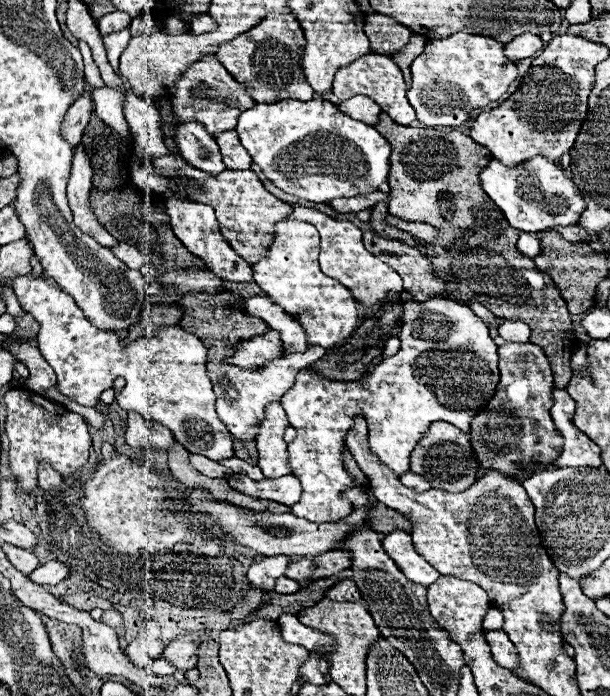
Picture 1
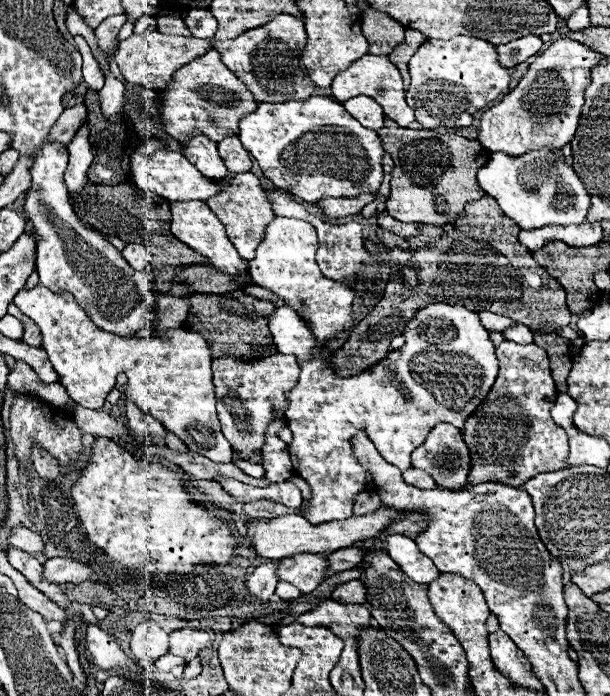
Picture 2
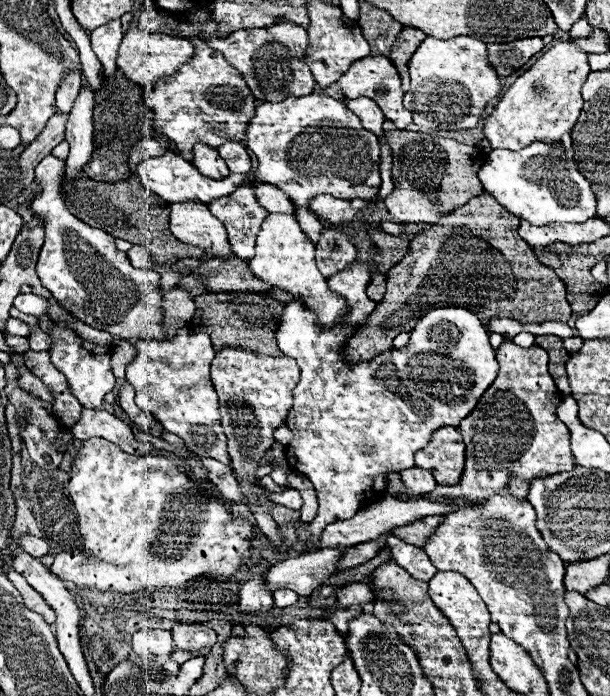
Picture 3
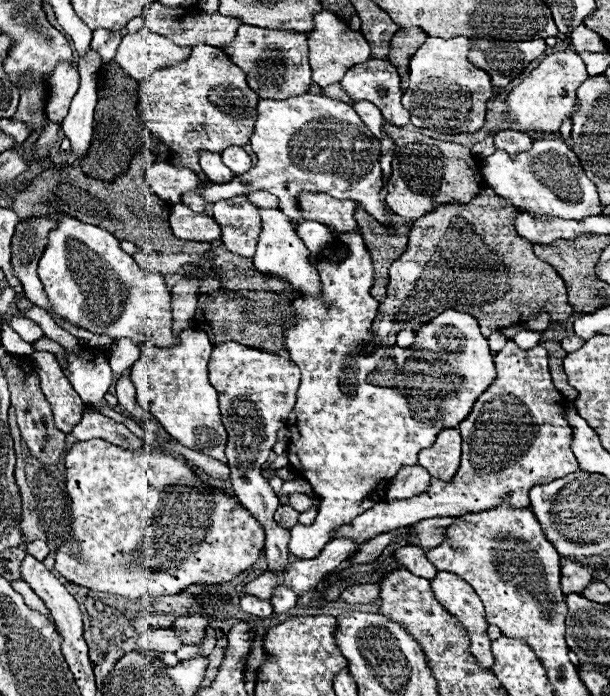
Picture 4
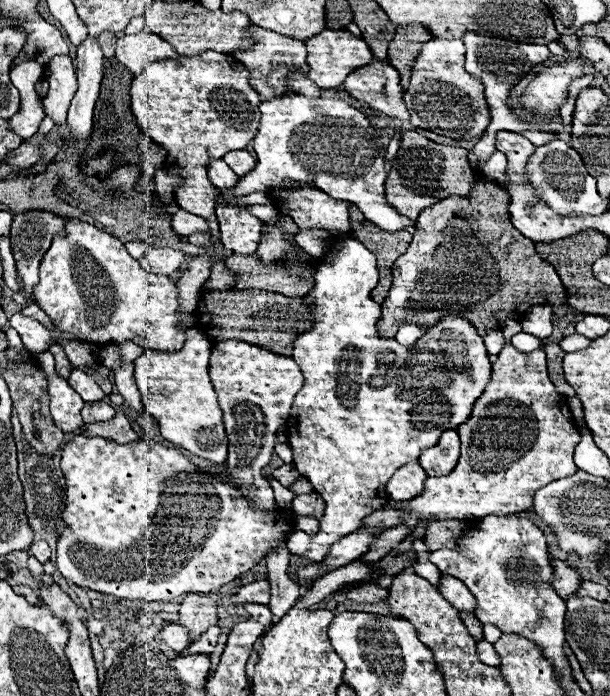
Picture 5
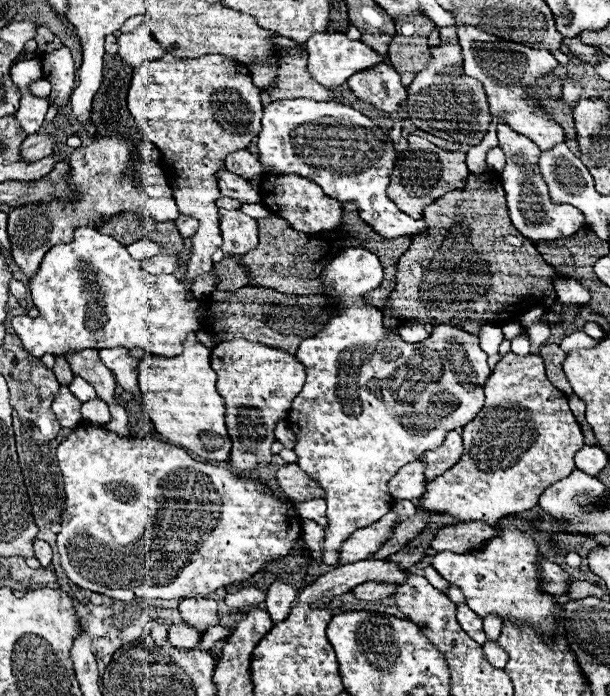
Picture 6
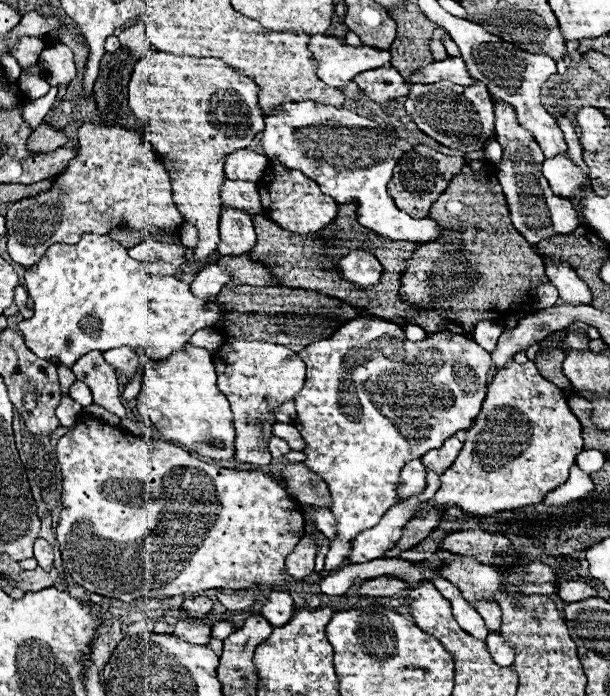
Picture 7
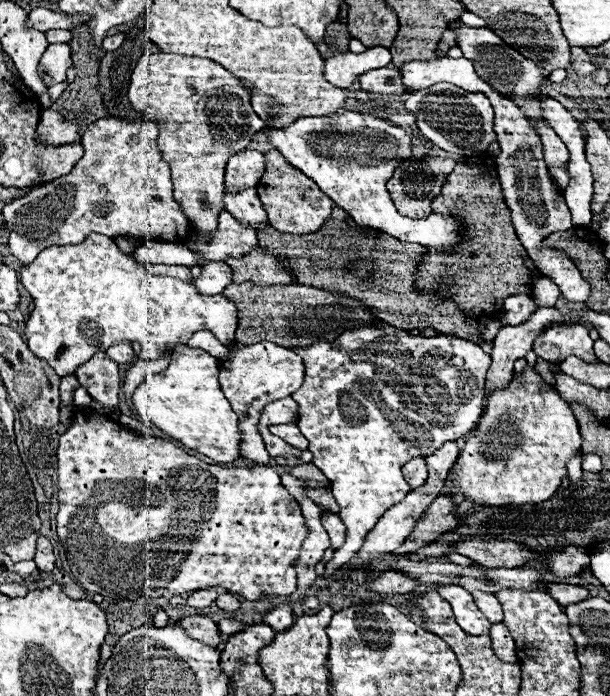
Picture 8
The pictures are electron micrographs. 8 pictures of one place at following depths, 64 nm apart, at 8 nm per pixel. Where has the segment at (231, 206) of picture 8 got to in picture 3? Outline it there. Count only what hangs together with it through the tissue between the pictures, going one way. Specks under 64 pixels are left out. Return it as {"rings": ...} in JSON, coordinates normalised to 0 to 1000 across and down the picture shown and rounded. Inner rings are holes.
{"rings":[[[321,207],[318,216],[318,233],[315,233],[334,253],[351,256],[351,259],[364,259],[370,253],[377,253],[374,239],[367,236],[367,230],[357,224],[354,213],[341,213],[338,207]]]}

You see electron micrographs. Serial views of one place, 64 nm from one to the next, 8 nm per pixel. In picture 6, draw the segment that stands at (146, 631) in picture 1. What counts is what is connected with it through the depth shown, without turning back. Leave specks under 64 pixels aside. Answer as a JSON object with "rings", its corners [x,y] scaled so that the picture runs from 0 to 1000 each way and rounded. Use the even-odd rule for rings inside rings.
{"rings":[[[282,897],[275,905],[275,922],[289,925],[289,928],[318,931],[328,925],[328,920],[331,920],[331,908],[318,905],[308,897]]]}

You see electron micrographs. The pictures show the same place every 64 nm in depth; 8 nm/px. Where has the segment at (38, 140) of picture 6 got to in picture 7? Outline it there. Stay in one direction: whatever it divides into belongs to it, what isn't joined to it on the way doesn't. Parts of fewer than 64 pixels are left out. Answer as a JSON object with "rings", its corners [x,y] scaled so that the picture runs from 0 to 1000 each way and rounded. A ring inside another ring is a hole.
{"rings":[[[69,175],[49,195],[46,201],[46,213],[52,218],[85,218],[92,213],[102,213],[105,207],[111,207],[118,198],[108,187],[98,187],[98,184],[89,184],[75,175]]]}

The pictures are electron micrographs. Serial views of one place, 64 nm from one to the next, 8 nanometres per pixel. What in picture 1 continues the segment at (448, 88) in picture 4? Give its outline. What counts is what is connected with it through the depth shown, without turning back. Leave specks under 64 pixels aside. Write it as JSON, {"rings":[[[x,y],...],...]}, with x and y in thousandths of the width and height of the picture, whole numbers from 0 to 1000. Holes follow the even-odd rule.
{"rings":[[[741,49],[738,55],[711,55],[702,57],[702,63],[695,66],[695,75],[682,80],[682,86],[672,95],[675,103],[675,124],[669,129],[669,144],[675,149],[675,155],[682,158],[682,170],[702,181],[757,181],[767,170],[770,161],[780,155],[793,155],[813,144],[820,144],[833,124],[846,115],[849,101],[846,92],[833,89],[826,75],[823,75],[826,63],[797,55],[797,52],[780,52],[780,49]]]}

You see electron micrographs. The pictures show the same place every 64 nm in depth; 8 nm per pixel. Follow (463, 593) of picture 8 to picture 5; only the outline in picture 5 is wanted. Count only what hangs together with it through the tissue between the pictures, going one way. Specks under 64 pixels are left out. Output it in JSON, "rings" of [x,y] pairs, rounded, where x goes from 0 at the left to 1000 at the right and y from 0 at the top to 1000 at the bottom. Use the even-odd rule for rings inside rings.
{"rings":[[[679,807],[675,813],[679,813],[679,819],[682,819],[689,828],[702,830],[705,839],[711,839],[711,842],[721,839],[721,819],[718,819],[708,807]],[[754,879],[754,888],[757,888],[761,899],[767,902],[770,914],[777,920],[790,920],[790,894],[777,882],[767,882],[767,879]]]}

